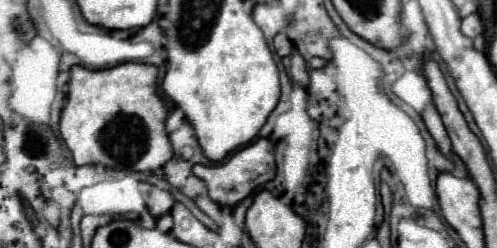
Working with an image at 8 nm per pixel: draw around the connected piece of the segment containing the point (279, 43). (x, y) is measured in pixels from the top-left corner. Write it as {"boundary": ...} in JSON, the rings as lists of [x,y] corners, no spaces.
{"boundary":[[[279,33],[279,35],[273,39],[273,47],[275,47],[275,51],[277,51],[279,57],[291,55],[291,51],[293,51],[293,43],[291,43],[289,37],[283,35],[283,33]]]}

